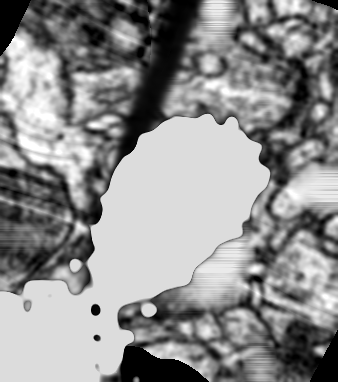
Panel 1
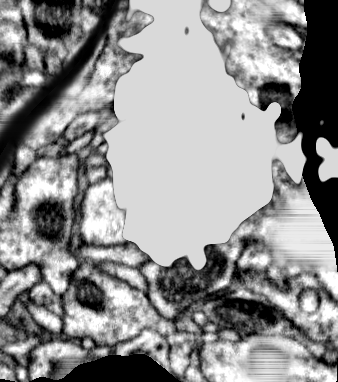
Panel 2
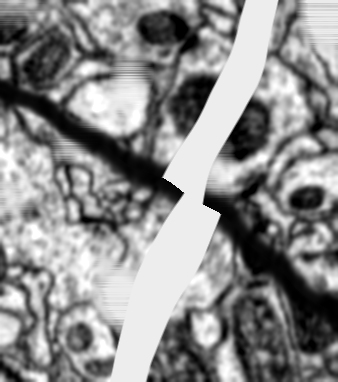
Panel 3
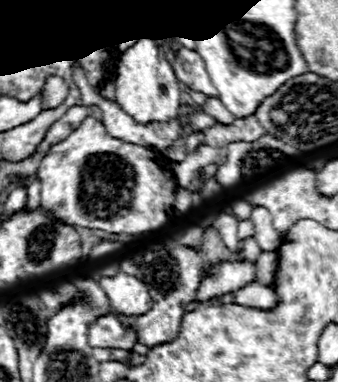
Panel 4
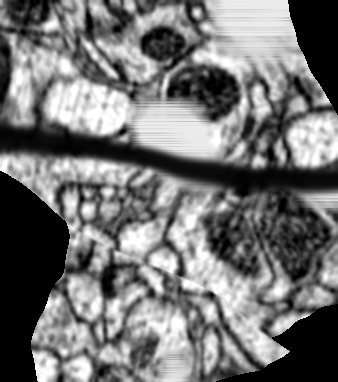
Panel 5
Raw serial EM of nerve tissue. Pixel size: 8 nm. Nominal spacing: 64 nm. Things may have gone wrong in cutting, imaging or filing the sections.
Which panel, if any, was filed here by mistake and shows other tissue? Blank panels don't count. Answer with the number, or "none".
1

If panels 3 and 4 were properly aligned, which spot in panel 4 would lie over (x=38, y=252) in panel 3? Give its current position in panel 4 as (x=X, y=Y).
(x=300, y=348)

